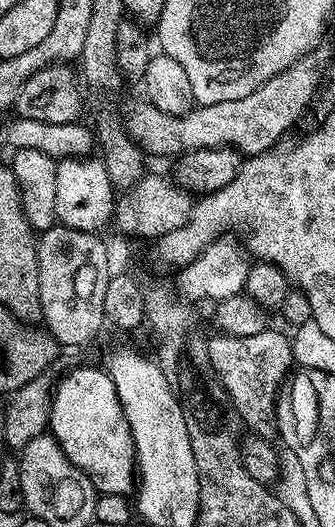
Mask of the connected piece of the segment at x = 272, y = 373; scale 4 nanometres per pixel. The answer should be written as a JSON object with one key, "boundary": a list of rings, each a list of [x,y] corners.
{"boundary":[[[267,327],[255,335],[233,336],[223,333],[218,336],[215,338],[212,336],[208,340],[209,357],[213,360],[214,369],[218,371],[219,377],[244,424],[248,428],[253,427],[253,431],[258,436],[270,438],[277,429],[278,395],[294,364],[294,346],[290,338],[288,336],[286,338],[272,327]]]}

